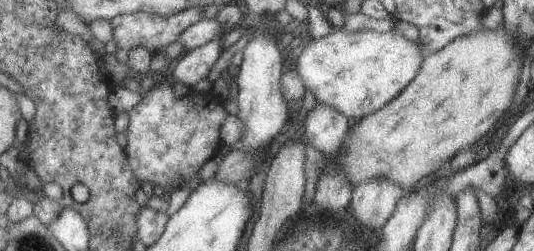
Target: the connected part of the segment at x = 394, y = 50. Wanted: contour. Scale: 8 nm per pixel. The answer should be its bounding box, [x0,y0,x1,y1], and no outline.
[294,28,426,122]

